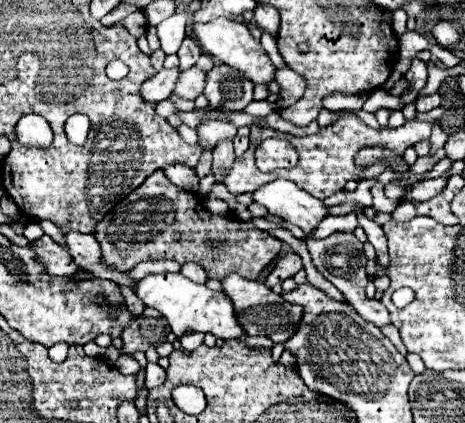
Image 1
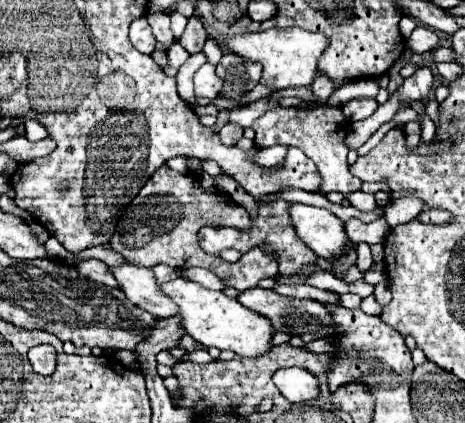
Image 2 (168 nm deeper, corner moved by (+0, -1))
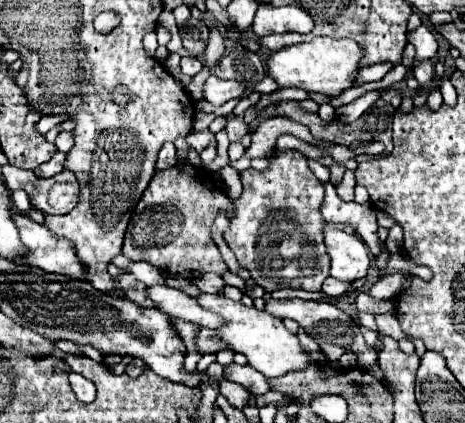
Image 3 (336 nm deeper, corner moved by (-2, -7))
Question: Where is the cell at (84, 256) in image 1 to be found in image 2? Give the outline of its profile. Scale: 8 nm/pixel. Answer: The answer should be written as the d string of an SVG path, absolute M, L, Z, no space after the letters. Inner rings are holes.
M124 264L110 268L110 272L116 276L122 292L132 304L144 308L150 314L156 314L156 318L170 318L180 314L178 306L160 290L160 282L156 280L152 268Z

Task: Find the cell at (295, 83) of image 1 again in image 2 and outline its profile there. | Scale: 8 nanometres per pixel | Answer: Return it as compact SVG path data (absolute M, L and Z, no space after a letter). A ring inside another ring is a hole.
M320 74L318 78L316 78L316 82L312 84L312 90L314 90L314 94L316 96L320 96L320 98L328 98L332 92L336 92L340 86L338 84L334 84L328 76L324 76L324 74Z

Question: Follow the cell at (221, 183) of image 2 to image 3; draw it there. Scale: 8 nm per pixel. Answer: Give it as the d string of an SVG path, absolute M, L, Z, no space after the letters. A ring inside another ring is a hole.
M204 130L204 132L192 132L190 136L186 136L186 142L200 154L206 146L214 144L216 140L214 140L214 134L210 130Z

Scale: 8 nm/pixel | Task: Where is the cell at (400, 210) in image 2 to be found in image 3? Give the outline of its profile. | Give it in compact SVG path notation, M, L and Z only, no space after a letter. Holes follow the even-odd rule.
M394 224L392 228L390 228L390 234L388 234L388 240L386 240L386 248L388 248L388 252L398 252L400 250L400 246L402 246L402 226L400 224Z

